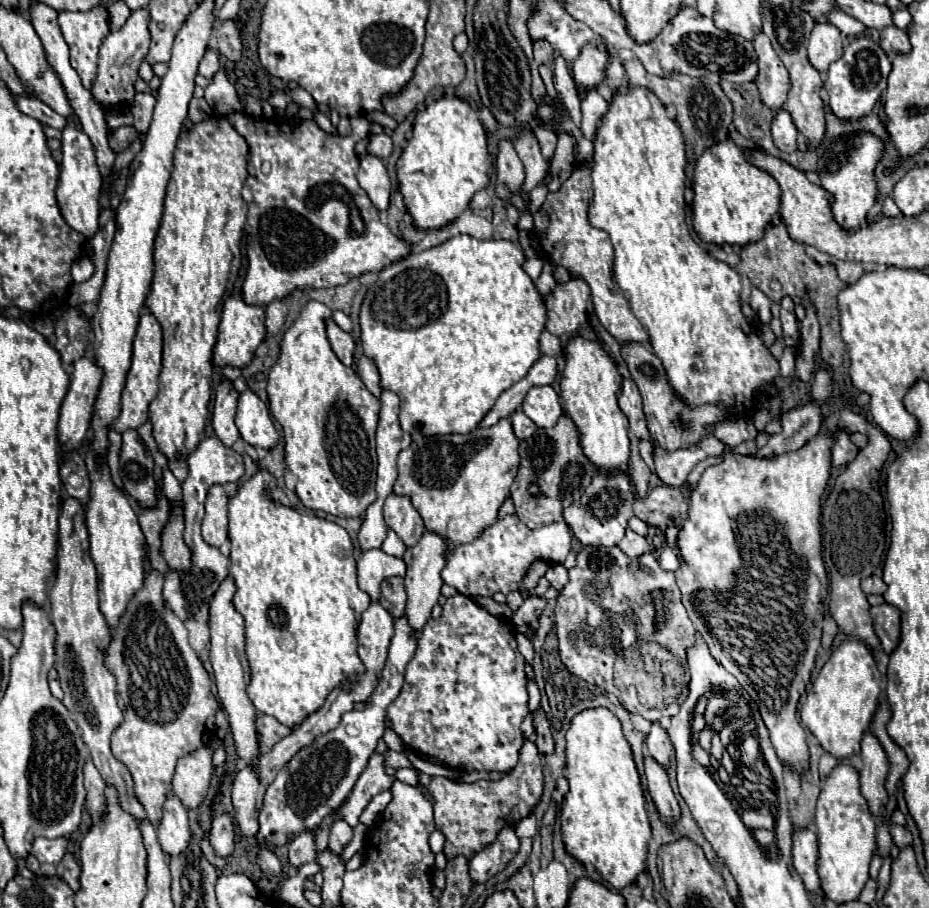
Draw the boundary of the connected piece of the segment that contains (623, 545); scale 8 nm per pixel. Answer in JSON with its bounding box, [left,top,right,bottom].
[619,530,651,558]

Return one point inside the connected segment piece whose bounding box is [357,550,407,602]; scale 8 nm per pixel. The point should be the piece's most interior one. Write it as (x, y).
(374, 566)

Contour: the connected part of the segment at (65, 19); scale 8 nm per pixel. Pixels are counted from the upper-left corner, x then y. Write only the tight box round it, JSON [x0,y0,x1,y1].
[57,8,110,88]

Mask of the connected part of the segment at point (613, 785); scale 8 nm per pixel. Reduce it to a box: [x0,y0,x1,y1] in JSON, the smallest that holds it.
[561,708,651,890]

